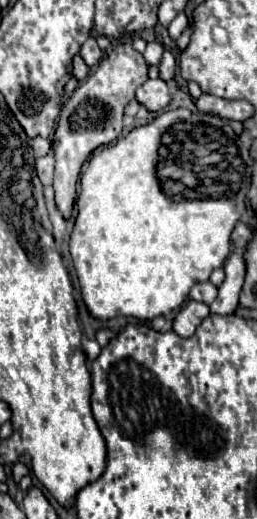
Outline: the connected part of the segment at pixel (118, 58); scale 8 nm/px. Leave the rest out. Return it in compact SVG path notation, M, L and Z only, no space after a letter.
M129 43L115 45L105 59L99 63L97 71L87 77L85 83L79 83L79 87L73 91L73 95L67 99L67 103L61 109L59 123L55 129L53 139L53 155L55 155L55 203L61 211L63 219L71 217L73 203L75 203L75 189L77 179L81 173L83 161L101 145L109 145L121 135L123 129L123 111L125 105L135 97L135 89L139 83L147 81L149 65L141 53L137 53Z

